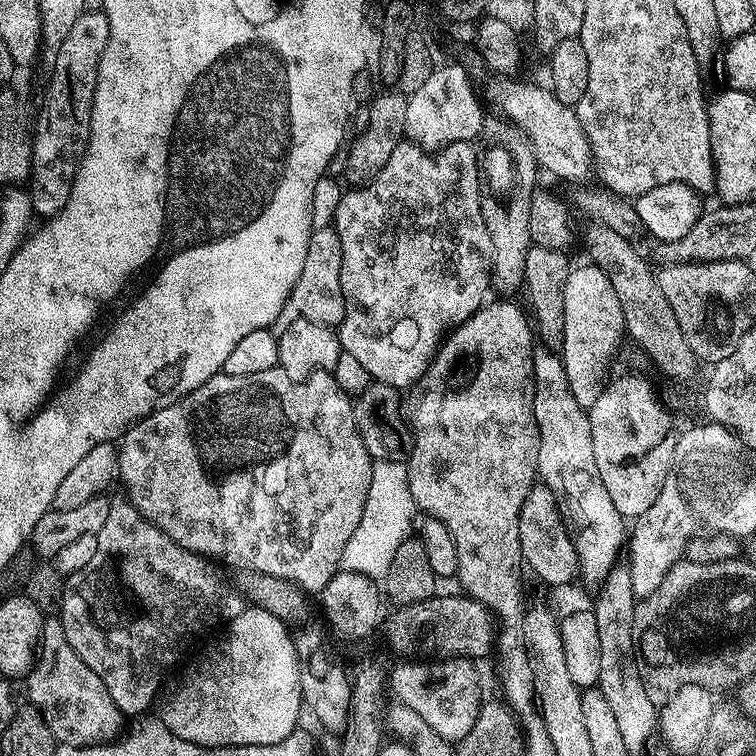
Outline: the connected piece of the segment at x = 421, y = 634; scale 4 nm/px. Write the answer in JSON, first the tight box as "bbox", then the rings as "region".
{"bbox":[382,594,494,660],"region":[[[437,594],[430,600],[423,600],[405,608],[397,607],[392,617],[385,619],[382,633],[388,639],[388,644],[400,655],[400,658],[412,658],[417,652],[420,658],[435,658],[436,660],[450,660],[453,658],[477,658],[493,651],[494,648],[494,617],[488,607],[478,602],[473,596],[443,596]]]}

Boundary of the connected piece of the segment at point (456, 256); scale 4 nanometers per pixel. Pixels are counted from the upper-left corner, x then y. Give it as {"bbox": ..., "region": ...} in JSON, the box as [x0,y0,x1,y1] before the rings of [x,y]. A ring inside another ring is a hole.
{"bbox":[334,138,492,390],"region":[[[405,138],[398,146],[394,146],[394,154],[390,154],[389,160],[384,163],[375,180],[348,190],[352,192],[346,193],[336,204],[334,227],[342,242],[342,294],[346,305],[344,318],[338,325],[340,347],[343,351],[354,354],[354,358],[358,358],[358,362],[365,367],[369,377],[375,383],[389,384],[397,390],[411,389],[416,381],[424,376],[424,371],[431,366],[437,349],[450,329],[457,324],[465,324],[486,303],[484,295],[490,292],[492,283],[491,242],[489,231],[482,220],[479,202],[481,161],[472,147],[469,141],[463,140],[431,152],[419,148]]]}

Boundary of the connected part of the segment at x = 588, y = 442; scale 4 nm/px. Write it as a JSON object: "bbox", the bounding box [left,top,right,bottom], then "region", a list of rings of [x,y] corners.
{"bbox":[532,350,626,581],"region":[[[538,350],[532,356],[532,405],[540,431],[538,476],[560,501],[563,515],[570,525],[572,541],[580,563],[579,575],[588,580],[607,581],[620,547],[626,544],[626,517],[610,502],[610,493],[602,486],[598,462],[594,462],[594,438],[590,438],[590,418],[571,393],[564,361],[552,350]]]}

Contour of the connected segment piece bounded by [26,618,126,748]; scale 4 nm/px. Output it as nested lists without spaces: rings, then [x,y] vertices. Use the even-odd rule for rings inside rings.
[[[59,618],[45,619],[36,662],[26,683],[31,707],[42,714],[57,745],[89,748],[92,744],[111,744],[121,735],[120,727],[126,723],[124,713],[114,698],[110,698],[110,690],[106,690],[102,678],[98,678],[98,674],[78,658],[78,650],[66,642],[66,630]]]

